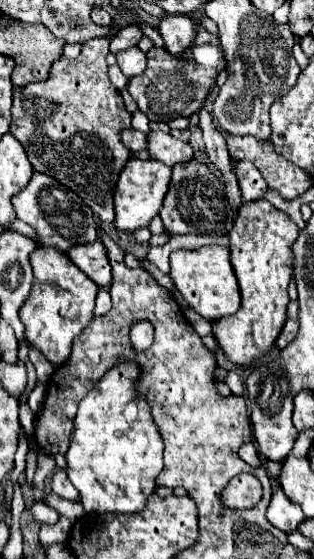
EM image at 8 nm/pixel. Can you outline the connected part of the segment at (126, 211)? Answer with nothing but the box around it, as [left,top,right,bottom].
[114,159,172,233]

